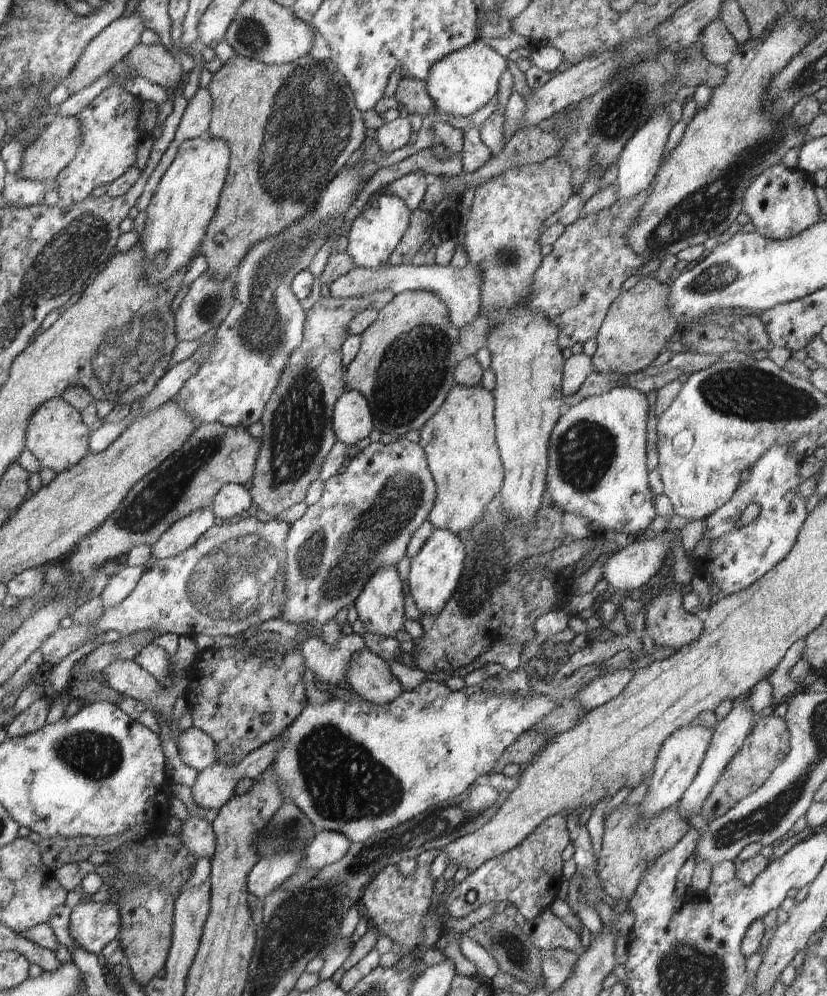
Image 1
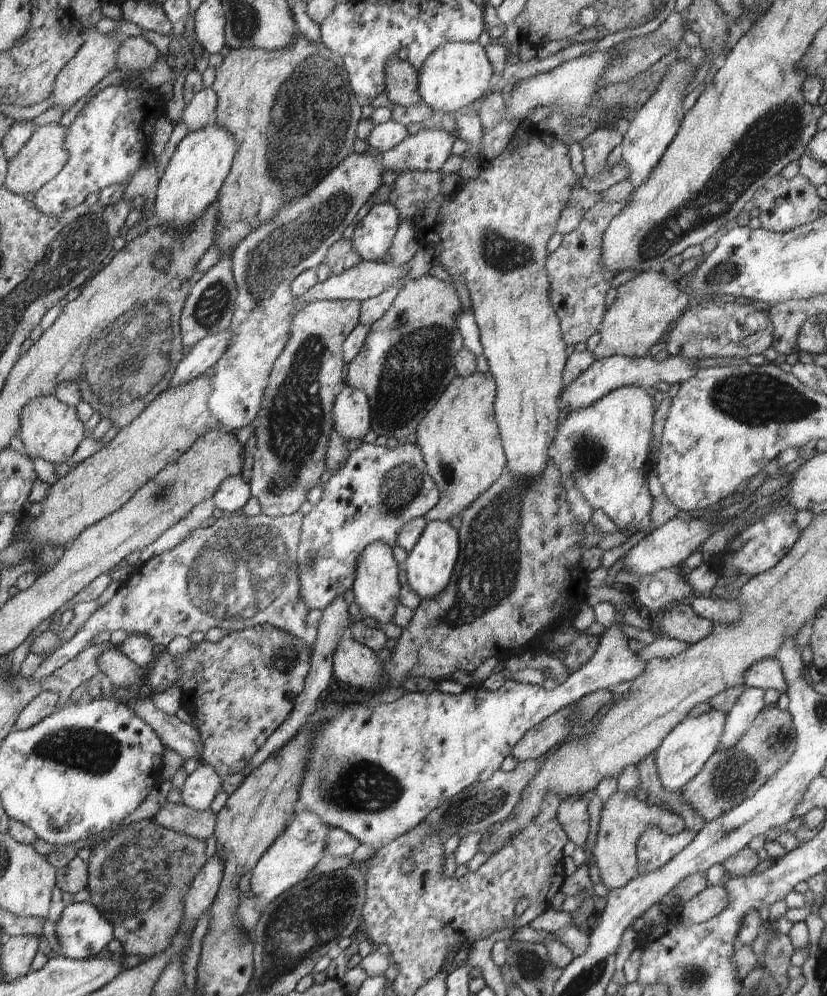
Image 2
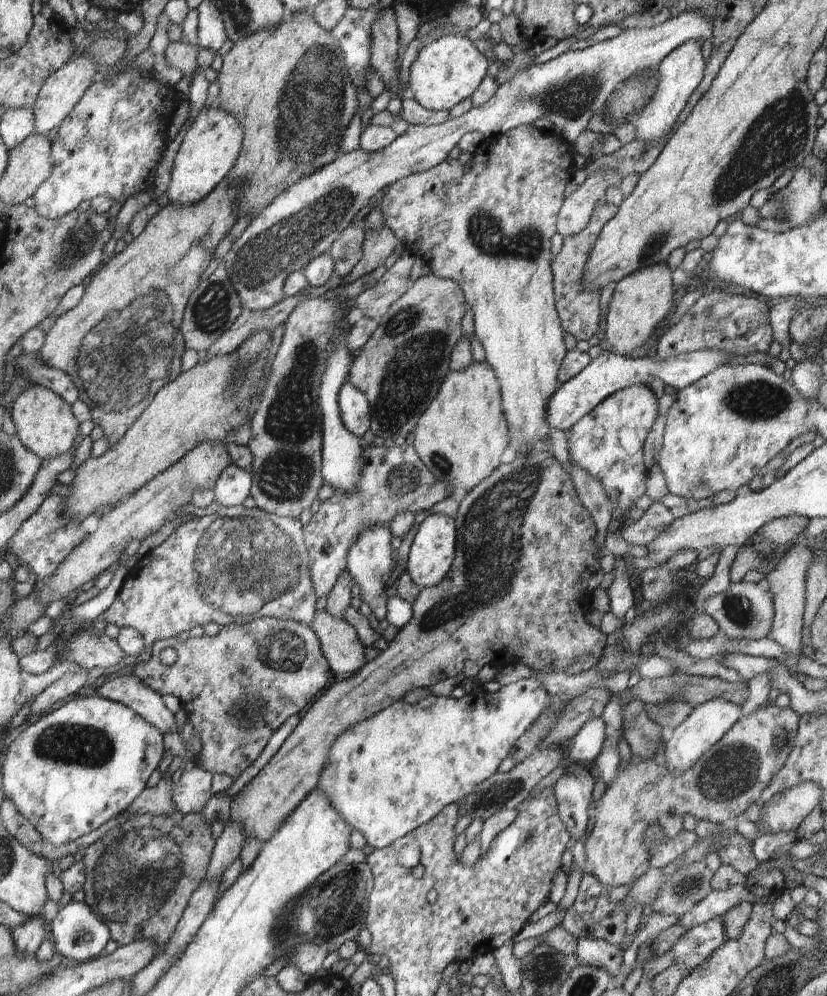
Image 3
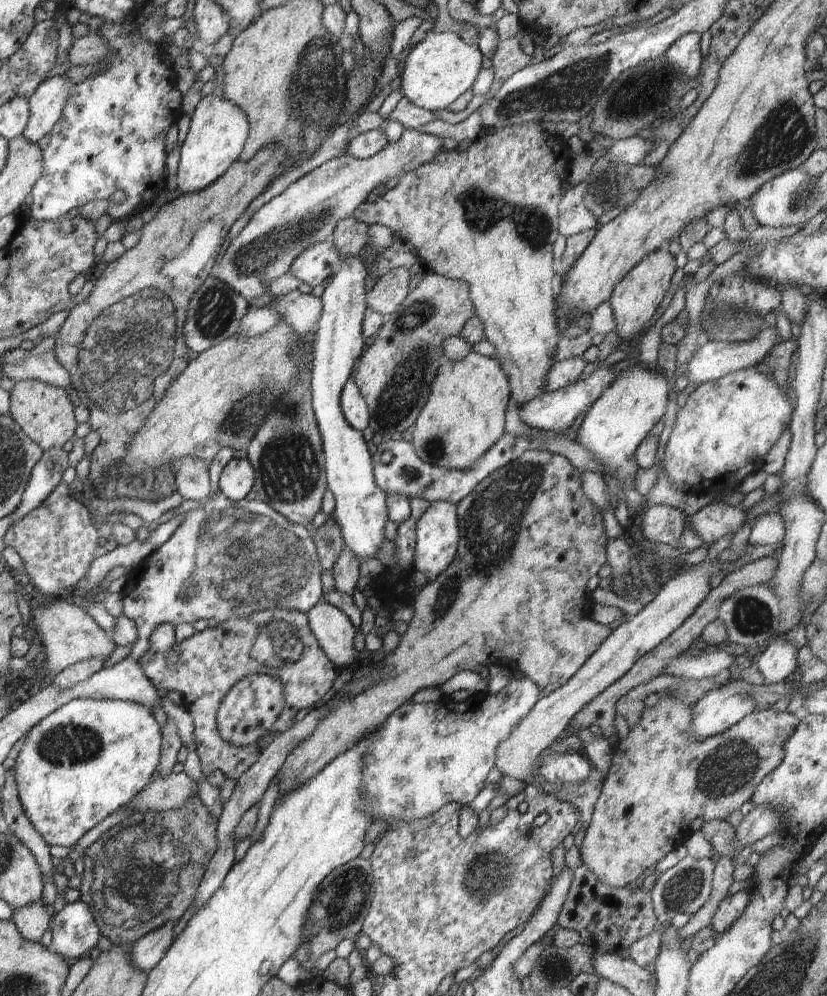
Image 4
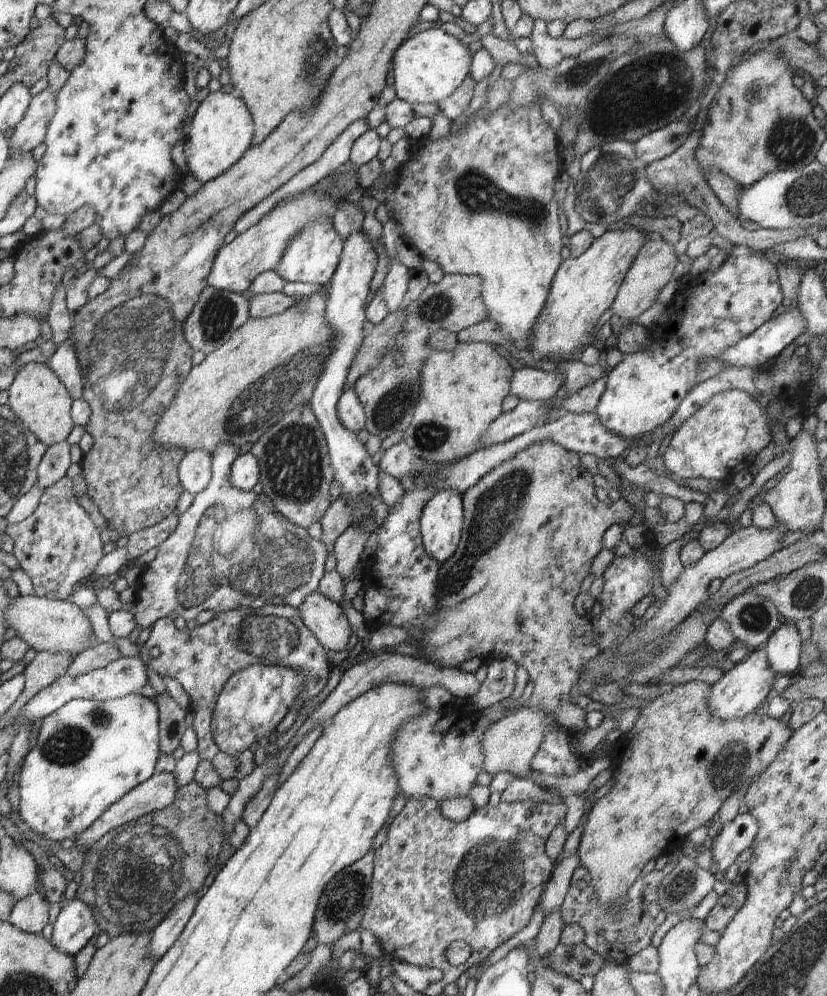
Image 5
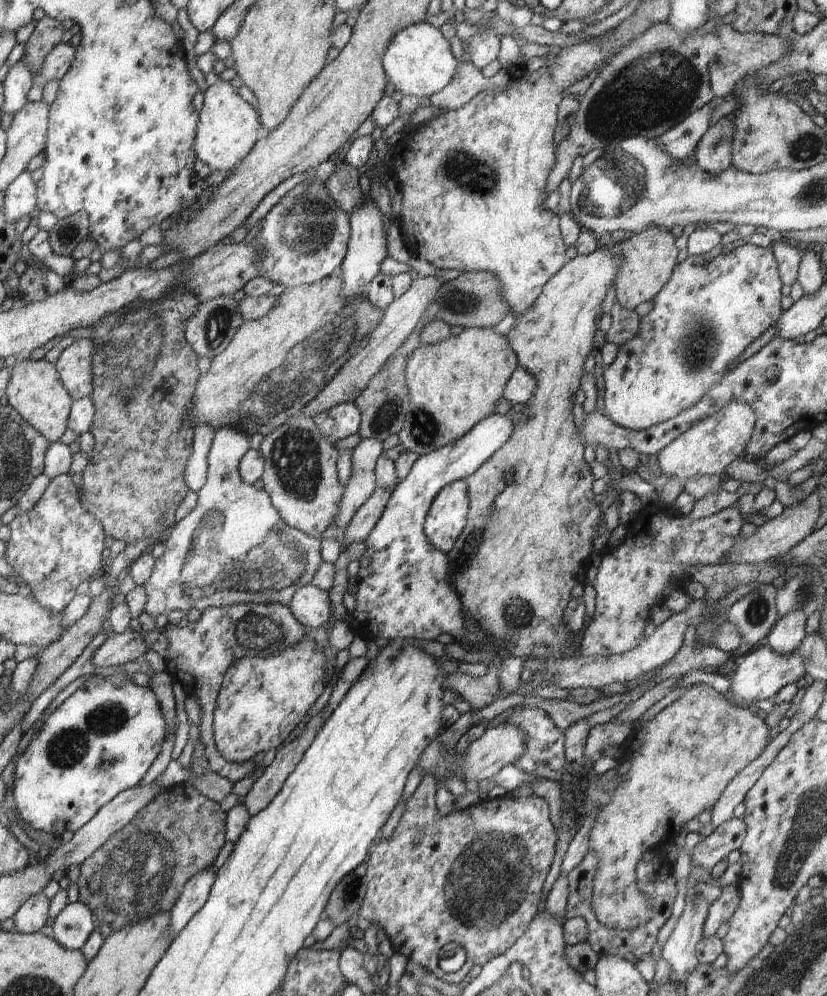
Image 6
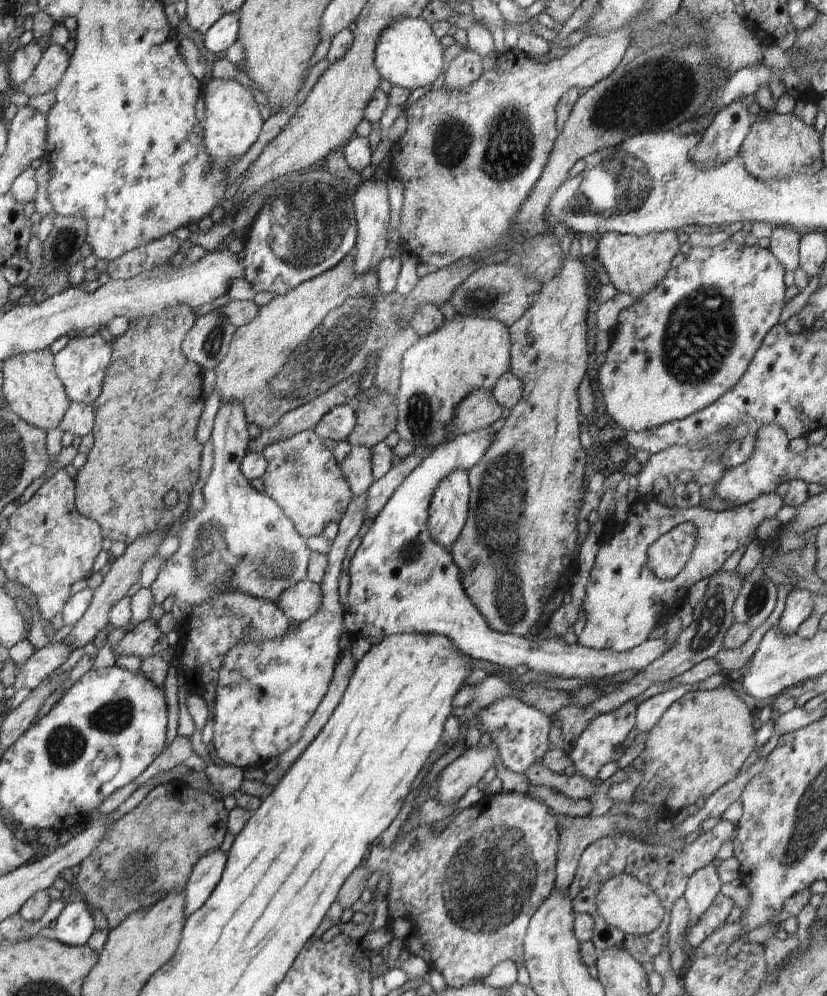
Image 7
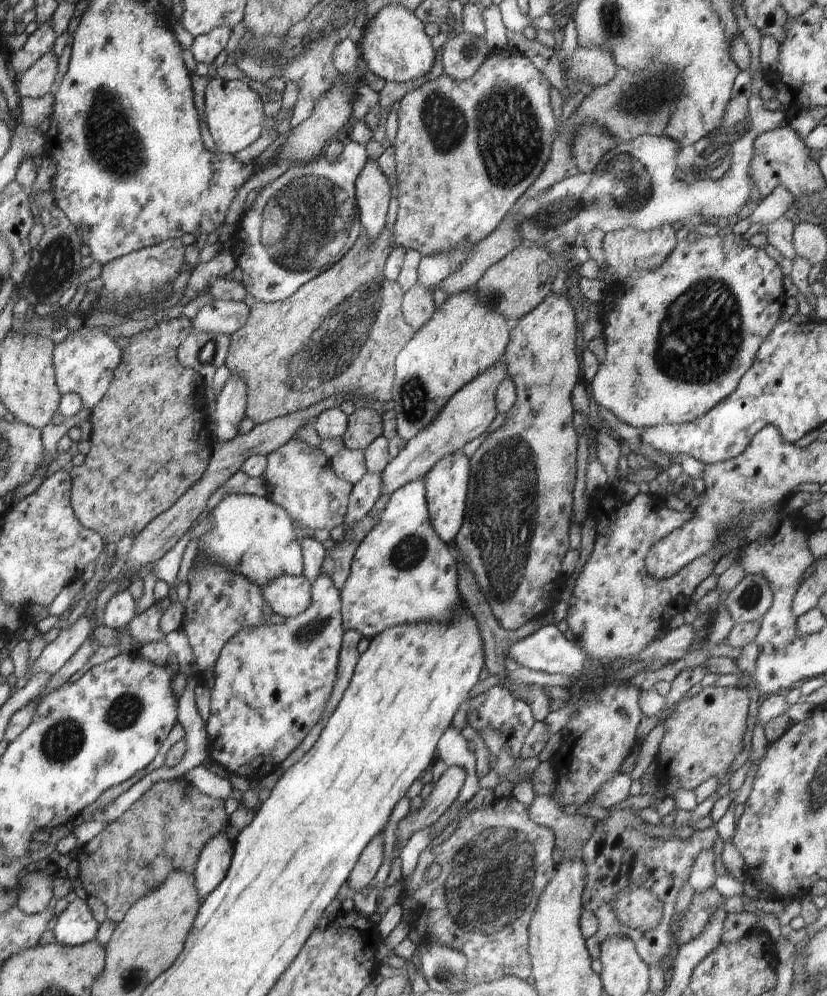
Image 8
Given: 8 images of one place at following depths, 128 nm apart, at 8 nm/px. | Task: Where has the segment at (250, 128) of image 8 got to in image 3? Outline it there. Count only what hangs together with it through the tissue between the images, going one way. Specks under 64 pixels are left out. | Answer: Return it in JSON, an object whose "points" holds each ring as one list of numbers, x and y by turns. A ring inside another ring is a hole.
{"points":[[205,106,184,134,171,168,168,198,172,204,196,204,210,194,230,172,242,148,244,132,240,122,222,108]]}

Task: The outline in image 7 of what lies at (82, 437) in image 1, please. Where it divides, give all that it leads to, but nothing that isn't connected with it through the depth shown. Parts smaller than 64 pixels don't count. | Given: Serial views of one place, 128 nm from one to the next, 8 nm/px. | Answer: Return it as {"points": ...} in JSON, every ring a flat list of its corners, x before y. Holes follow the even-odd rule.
{"points":[[44,348,44,350,26,352,24,354,16,354,8,360,4,360,3,364,3,375,4,375,4,384,2,386,3,399,8,403,8,408,17,414,32,426,41,428,42,430,54,430,58,427,66,410,70,406,71,400,66,394,64,385,60,382,58,374,56,374,56,369,54,366,54,355,49,348]]}

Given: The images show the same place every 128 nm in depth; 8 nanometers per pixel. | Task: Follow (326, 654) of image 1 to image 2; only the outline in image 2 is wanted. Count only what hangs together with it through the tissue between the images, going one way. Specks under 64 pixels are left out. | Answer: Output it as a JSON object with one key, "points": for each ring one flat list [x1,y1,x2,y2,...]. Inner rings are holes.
{"points":[[298,511,291,515,271,517,264,514,254,516,230,514,209,527,198,527,174,548,146,560,142,566,137,565,124,583,118,588,113,598,100,607,84,626,74,634,70,642,59,646,46,662,40,664,32,680,48,678,66,662,76,658,98,634,124,630,146,635,157,647,165,648,174,638,189,637,192,632,206,633,212,628,222,628,225,633,236,632,258,625,271,625,300,638,306,646,313,648,317,639,317,627,308,606,300,596,298,562,296,562,300,527,303,513]]}

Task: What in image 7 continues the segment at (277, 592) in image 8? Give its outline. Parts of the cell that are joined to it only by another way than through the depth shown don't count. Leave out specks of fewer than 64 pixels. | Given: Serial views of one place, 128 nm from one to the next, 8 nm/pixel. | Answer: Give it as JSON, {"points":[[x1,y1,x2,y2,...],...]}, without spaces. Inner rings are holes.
{"points":[[306,578,288,586,275,603,289,619,304,622,320,610,322,590,319,584]]}

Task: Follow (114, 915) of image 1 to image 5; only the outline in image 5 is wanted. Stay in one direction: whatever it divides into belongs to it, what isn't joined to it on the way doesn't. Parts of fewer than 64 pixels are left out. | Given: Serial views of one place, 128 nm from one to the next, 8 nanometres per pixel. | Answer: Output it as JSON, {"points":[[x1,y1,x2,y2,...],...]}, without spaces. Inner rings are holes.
{"points":[[72,898,61,906,53,923,51,943,60,952,74,957,88,942,94,940,98,928,92,909,80,899]]}

